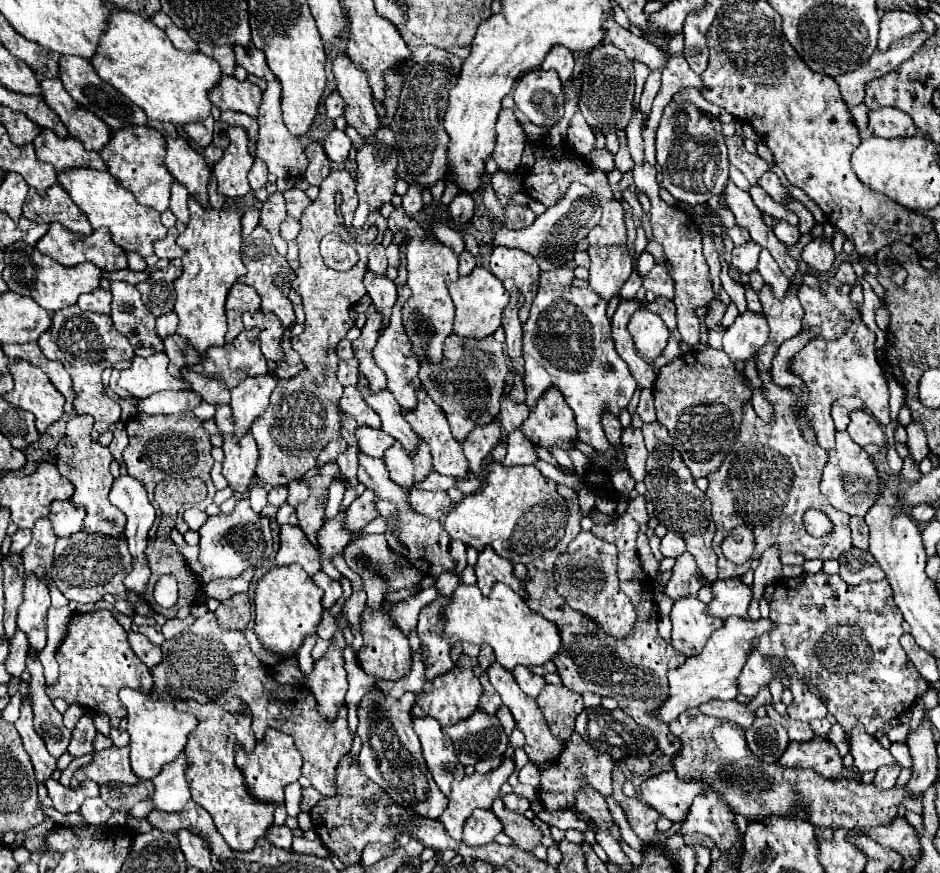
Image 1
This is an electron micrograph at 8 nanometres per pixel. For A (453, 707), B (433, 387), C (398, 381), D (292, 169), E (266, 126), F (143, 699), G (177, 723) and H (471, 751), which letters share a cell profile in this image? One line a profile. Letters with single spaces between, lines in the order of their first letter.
A
B
C
D E
F G
H

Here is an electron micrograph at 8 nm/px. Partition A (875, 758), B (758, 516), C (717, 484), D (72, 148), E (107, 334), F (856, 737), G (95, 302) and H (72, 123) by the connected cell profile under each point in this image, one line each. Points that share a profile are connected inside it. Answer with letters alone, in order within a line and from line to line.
A F
B C
D
E
G
H

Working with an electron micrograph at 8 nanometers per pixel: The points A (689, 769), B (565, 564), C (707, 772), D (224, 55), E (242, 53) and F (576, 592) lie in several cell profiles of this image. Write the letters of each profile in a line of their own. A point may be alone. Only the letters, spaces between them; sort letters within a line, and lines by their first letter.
A C
B F
D
E

